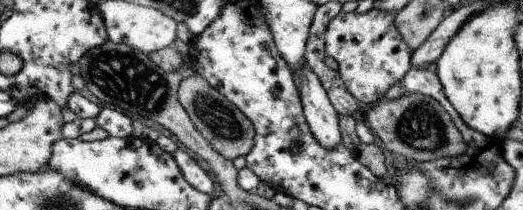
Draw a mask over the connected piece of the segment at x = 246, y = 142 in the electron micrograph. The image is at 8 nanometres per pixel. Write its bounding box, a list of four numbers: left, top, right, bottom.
[178,73,255,162]

